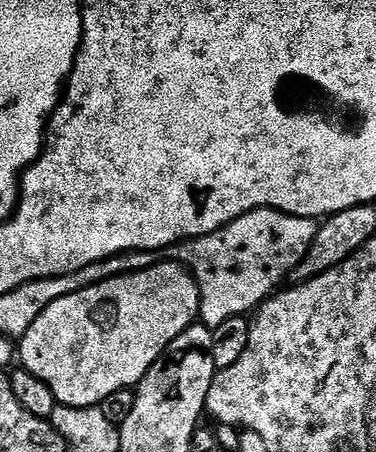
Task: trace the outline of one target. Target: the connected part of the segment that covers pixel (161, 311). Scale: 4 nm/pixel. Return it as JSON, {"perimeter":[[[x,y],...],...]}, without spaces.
{"perimeter":[[[157,262],[155,267],[149,267],[147,271],[134,271],[122,275],[116,275],[112,279],[103,279],[101,283],[95,283],[89,287],[84,287],[80,291],[75,291],[69,295],[61,295],[37,319],[32,322],[28,332],[22,336],[18,343],[18,359],[23,370],[28,371],[34,377],[42,380],[54,393],[54,397],[60,405],[76,408],[95,408],[103,404],[103,399],[108,399],[111,395],[116,395],[119,391],[124,391],[127,387],[135,388],[147,377],[148,372],[157,366],[165,358],[164,354],[168,351],[168,346],[191,325],[192,322],[199,320],[202,315],[202,300],[200,297],[200,286],[196,283],[196,276],[189,272],[187,266],[179,262],[164,263]]]}

